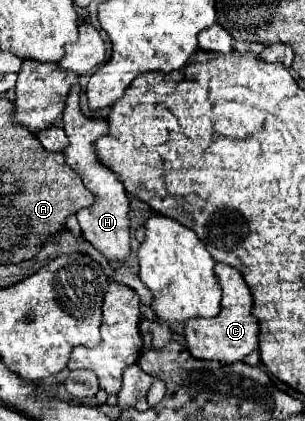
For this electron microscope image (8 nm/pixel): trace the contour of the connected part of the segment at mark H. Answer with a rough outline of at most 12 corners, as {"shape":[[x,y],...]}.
{"shape":[[70,91],[66,163],[96,197],[76,213],[82,235],[106,259],[130,255],[130,199],[96,157],[104,119],[80,113]]}

